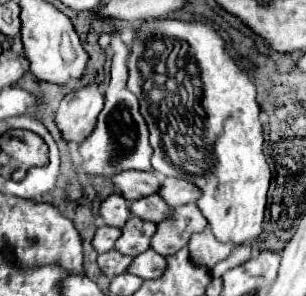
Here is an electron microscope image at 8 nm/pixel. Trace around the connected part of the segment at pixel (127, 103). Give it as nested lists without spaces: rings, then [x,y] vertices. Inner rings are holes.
[[[112,30],[110,48],[114,52],[114,58],[112,58],[110,84],[106,86],[106,104],[98,116],[94,132],[80,144],[80,156],[84,158],[84,164],[80,168],[80,174],[76,178],[72,178],[66,186],[70,200],[78,200],[82,196],[82,178],[84,176],[108,176],[110,178],[122,170],[146,170],[146,172],[152,170],[150,158],[152,158],[154,150],[150,148],[148,128],[138,110],[138,98],[124,88],[128,76],[118,74],[118,70],[128,70],[126,68],[128,48],[120,38],[120,30]]]

